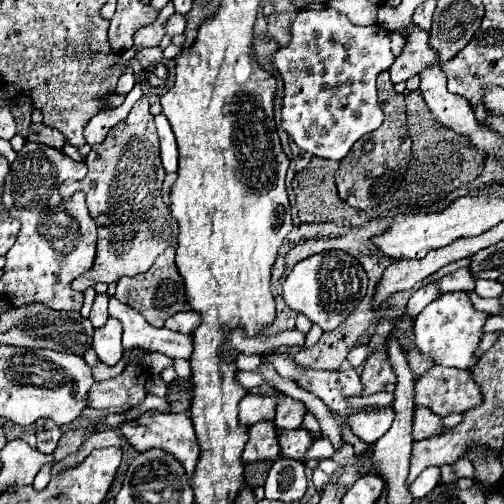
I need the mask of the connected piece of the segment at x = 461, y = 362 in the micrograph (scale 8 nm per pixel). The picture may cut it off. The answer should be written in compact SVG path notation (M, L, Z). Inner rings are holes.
M446 292L432 304L428 304L414 320L414 340L422 354L430 356L434 364L472 368L476 364L474 352L480 344L480 330L488 316L478 312L468 300L466 292Z

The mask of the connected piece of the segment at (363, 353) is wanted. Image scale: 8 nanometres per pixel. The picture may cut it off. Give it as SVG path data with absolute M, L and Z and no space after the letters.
M358 346L358 348L354 348L354 350L348 354L348 362L350 362L354 368L358 368L358 366L368 358L368 354L370 354L368 346Z

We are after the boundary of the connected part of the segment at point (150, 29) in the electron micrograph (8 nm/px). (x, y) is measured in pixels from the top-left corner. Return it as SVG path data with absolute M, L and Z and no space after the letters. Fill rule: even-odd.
M168 4L166 8L160 10L160 16L154 20L154 24L150 26L144 26L136 32L134 36L134 46L138 46L140 50L146 48L146 46L158 46L160 40L164 38L164 26L168 22L168 18L174 14L174 4Z

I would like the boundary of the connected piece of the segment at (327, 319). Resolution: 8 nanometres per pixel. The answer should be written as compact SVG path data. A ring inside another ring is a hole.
M328 250L314 254L292 268L284 282L282 298L290 310L304 314L312 324L318 324L324 330L334 330L362 302L366 296L366 286L368 276L364 268L348 252Z

